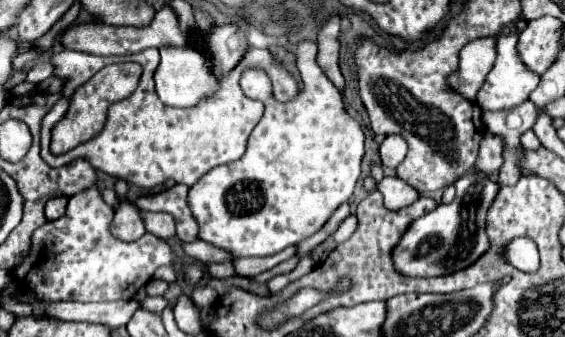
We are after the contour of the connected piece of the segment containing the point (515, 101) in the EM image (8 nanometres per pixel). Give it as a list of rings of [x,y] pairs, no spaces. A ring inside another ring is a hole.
[[[500,34],[498,36],[498,40],[496,40],[498,56],[496,56],[494,68],[492,68],[492,72],[488,72],[484,86],[478,90],[478,96],[476,96],[476,102],[478,102],[480,108],[484,108],[484,110],[508,110],[508,108],[514,108],[514,106],[526,102],[528,94],[538,86],[540,76],[524,66],[516,46],[518,46],[518,36],[514,36],[514,34]]]

